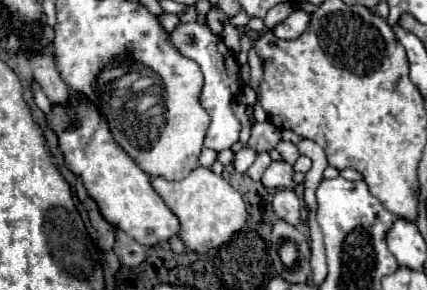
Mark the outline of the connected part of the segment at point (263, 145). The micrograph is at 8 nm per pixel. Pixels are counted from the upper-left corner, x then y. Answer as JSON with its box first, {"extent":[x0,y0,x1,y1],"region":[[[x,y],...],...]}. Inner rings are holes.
{"extent":[248,122,280,152],"region":[[[254,122],[252,124],[252,134],[248,140],[248,146],[254,148],[256,152],[270,152],[272,148],[276,148],[276,144],[280,142],[280,130],[276,126],[272,126],[270,122]]]}

